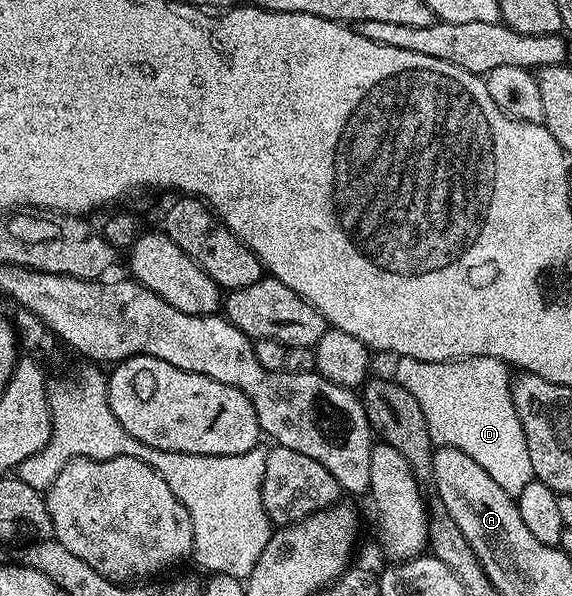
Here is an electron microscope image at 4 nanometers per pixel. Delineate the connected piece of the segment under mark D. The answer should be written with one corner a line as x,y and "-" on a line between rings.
400,357
395,362
394,378
416,398
418,405
422,405
422,413
436,447
460,449
466,453
466,457
478,461
478,465
482,465
482,469
494,477
495,483
502,485
502,489
506,489
506,493
513,497
520,495
522,489
532,483
534,476
530,465
530,449
526,449
526,433
522,433
522,421
518,421
518,413
514,409
512,379
507,363
494,357
451,359
441,363

